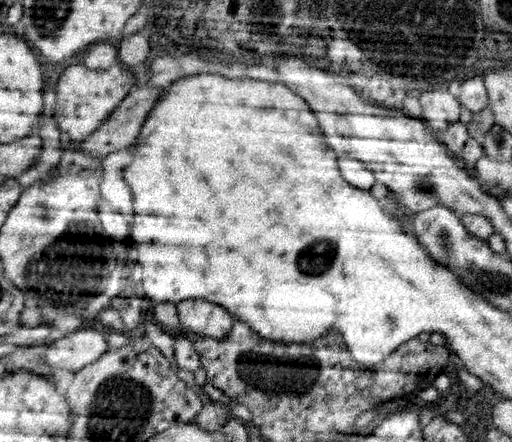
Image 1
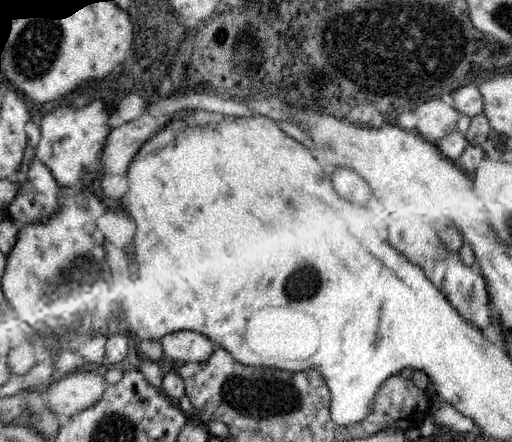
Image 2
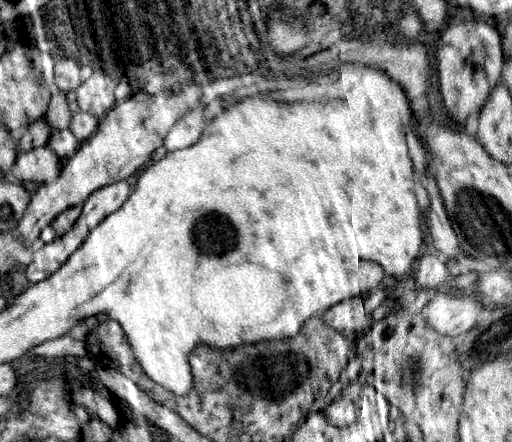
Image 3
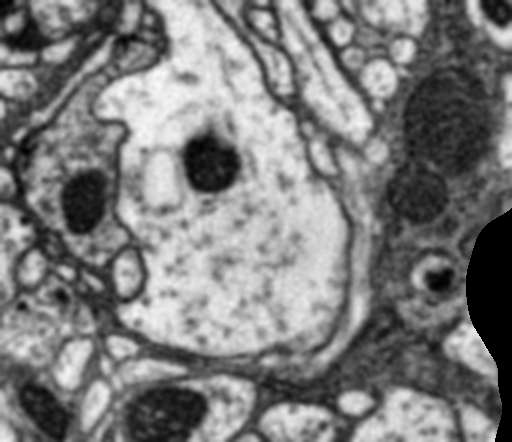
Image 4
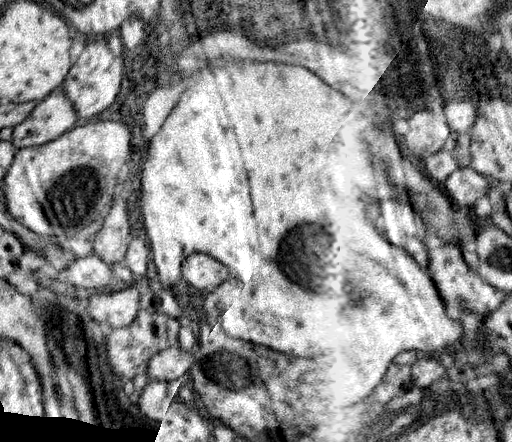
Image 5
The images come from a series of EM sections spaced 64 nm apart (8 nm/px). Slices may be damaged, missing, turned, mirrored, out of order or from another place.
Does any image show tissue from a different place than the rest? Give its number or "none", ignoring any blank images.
none

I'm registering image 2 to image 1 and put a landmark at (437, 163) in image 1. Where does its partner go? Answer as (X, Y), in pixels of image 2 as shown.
(434, 170)

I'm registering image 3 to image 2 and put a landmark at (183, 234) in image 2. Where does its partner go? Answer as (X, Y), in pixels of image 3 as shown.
(365, 163)

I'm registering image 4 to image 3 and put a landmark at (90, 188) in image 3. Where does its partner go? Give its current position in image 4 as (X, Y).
(292, 54)

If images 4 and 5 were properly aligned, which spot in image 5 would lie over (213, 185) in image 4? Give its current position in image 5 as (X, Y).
(283, 247)

